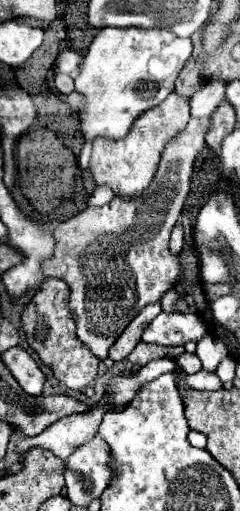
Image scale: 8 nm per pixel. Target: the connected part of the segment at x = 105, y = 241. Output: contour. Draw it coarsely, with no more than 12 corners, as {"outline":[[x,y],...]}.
{"outline":[[208,117],[164,149],[134,203],[54,229],[42,269],[70,285],[76,335],[100,361],[178,283],[168,239]]}

